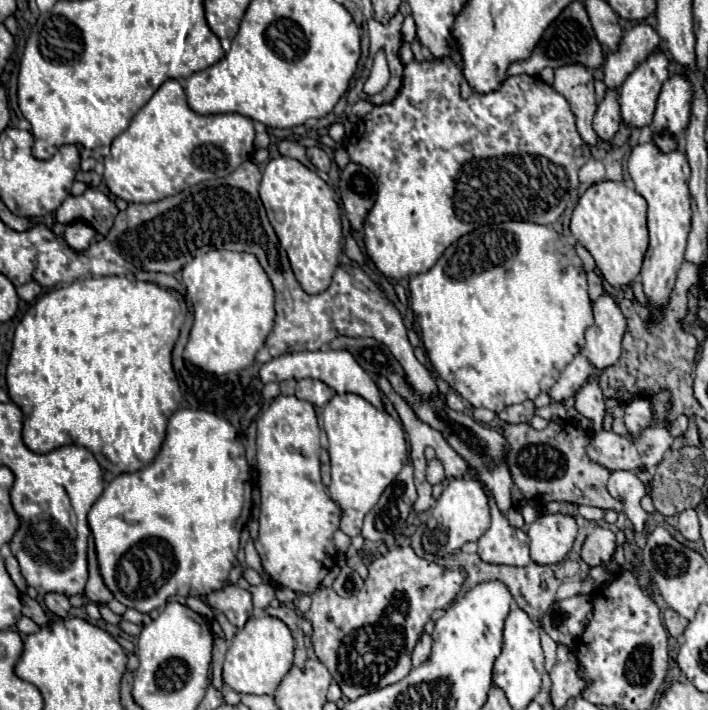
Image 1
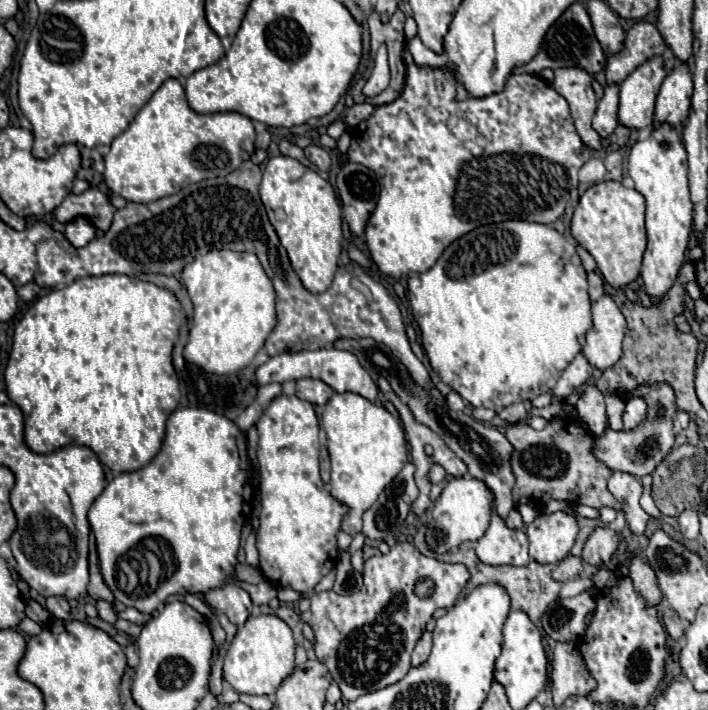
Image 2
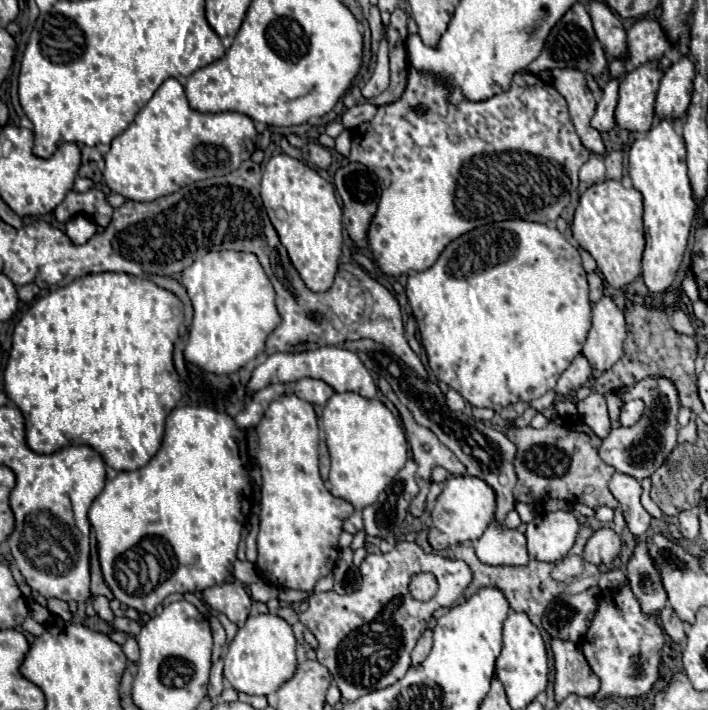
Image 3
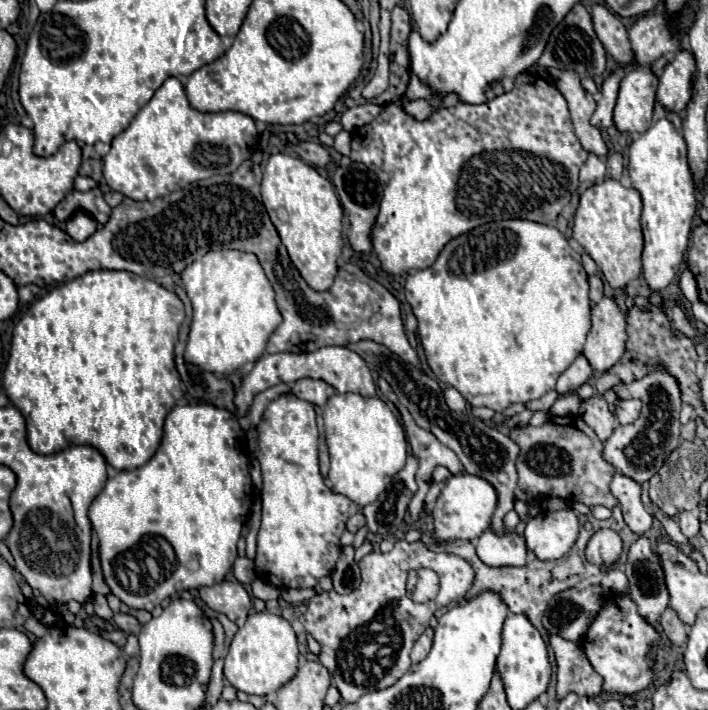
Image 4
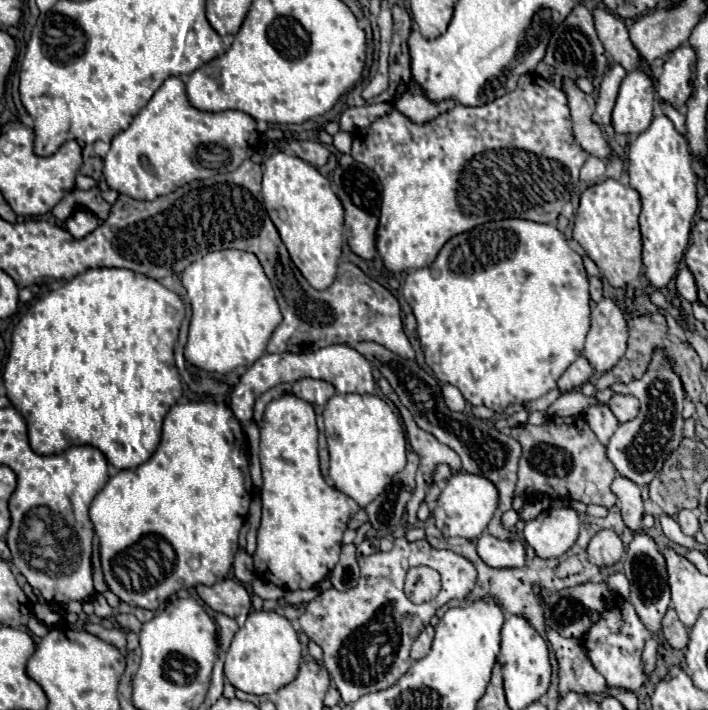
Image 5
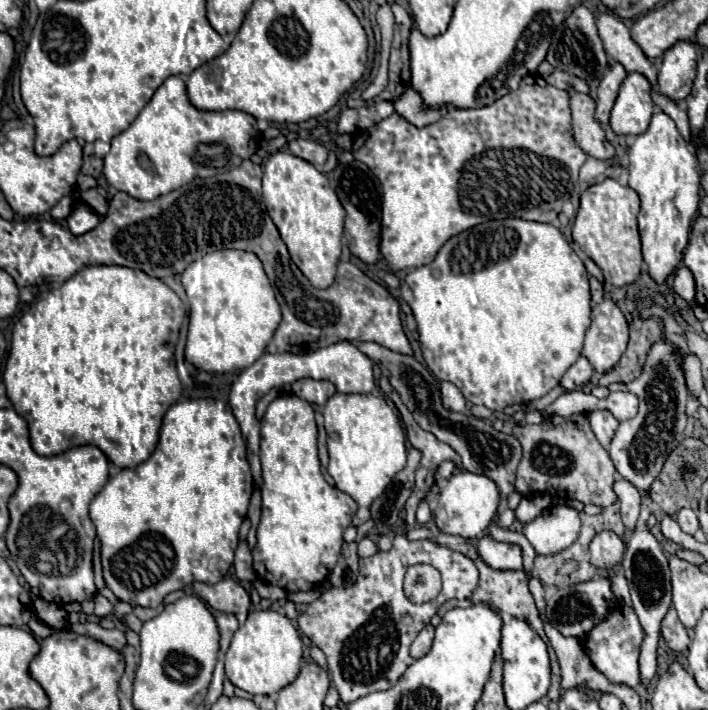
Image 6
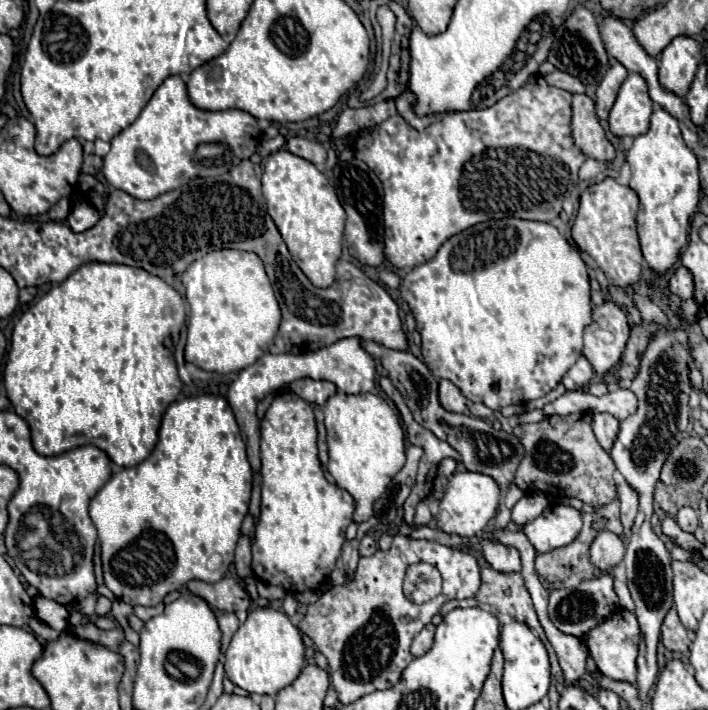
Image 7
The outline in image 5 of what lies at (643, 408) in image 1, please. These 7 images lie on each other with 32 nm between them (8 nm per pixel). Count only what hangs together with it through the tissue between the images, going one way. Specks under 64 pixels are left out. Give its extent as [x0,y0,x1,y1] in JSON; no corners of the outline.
[608,394,638,422]

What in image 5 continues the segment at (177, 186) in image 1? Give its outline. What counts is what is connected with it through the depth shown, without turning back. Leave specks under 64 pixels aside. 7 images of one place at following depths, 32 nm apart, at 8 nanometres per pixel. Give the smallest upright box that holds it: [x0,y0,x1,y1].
[103,76,260,200]

